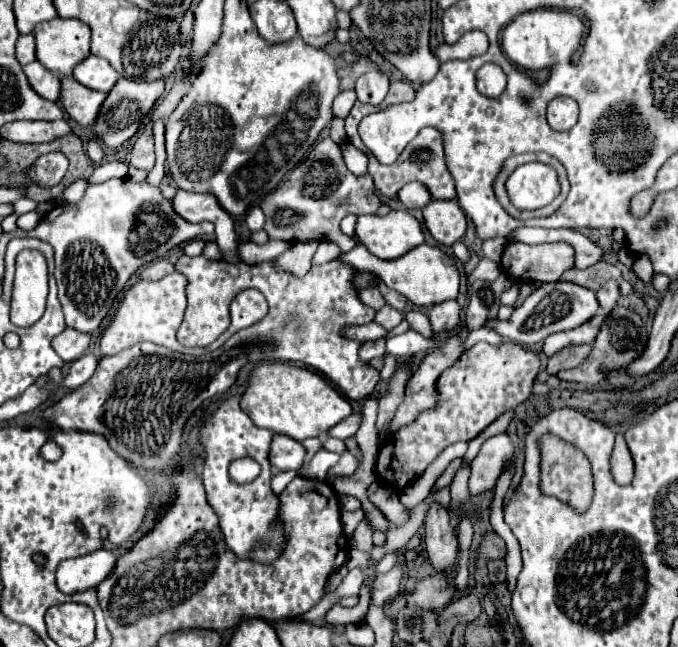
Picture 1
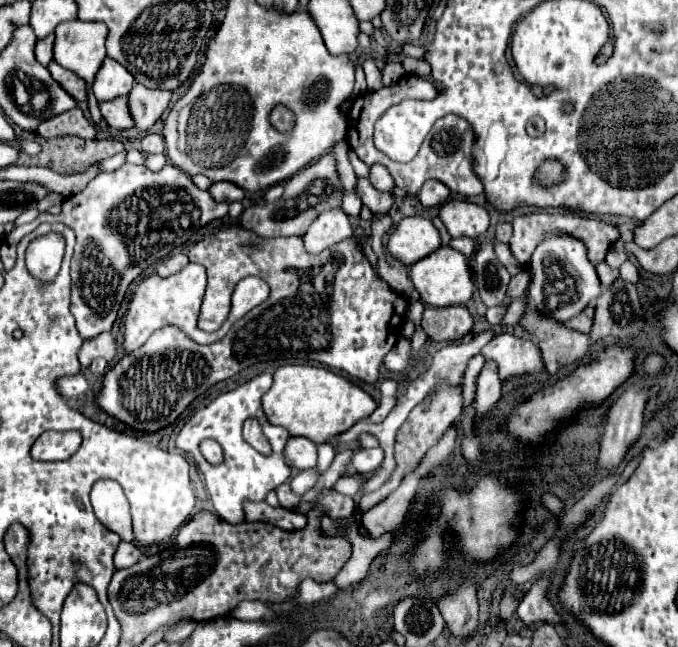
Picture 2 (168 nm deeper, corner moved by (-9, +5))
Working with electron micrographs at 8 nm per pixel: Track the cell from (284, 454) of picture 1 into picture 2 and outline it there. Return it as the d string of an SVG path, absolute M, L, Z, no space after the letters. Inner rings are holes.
M290 438L286 448L284 448L284 458L288 466L296 470L308 470L316 466L318 454L316 454L316 444L310 442L308 438Z

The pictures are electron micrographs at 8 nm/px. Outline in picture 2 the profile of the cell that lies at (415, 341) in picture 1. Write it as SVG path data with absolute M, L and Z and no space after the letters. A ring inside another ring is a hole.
M548 232L544 240L536 246L530 264L530 296L536 308L560 322L576 316L584 306L600 296L600 280L596 268L588 260L588 248L572 234Z

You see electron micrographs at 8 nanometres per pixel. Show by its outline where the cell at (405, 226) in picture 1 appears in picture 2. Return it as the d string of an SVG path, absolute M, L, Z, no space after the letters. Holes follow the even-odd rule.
M414 216L414 218L404 218L392 230L386 248L396 260L410 266L432 254L436 248L440 248L440 244L442 240L432 220Z

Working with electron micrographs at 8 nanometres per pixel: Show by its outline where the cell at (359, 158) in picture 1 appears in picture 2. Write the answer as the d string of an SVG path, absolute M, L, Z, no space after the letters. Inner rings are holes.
M378 164L370 166L370 182L382 192L392 192L396 188L390 172L384 166L378 166Z

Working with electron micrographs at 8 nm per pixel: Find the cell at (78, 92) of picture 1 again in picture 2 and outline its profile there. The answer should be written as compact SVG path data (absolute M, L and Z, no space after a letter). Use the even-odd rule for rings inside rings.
M116 98L110 102L102 102L100 104L100 112L102 118L106 120L108 126L124 130L124 128L134 128L134 118L128 110L128 98Z

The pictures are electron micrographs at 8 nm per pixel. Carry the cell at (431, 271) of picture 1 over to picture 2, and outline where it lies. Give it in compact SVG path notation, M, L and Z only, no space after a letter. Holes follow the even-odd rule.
M440 246L436 252L432 252L428 258L422 258L420 262L410 266L410 278L420 292L420 298L428 306L458 306L466 304L472 298L474 284L472 284L472 274L468 268L468 258L450 248L450 246Z

